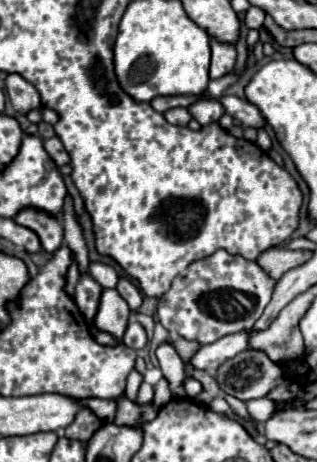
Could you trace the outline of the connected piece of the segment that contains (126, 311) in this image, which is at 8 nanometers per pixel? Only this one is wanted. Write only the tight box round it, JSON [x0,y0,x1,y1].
[90,290,130,340]

